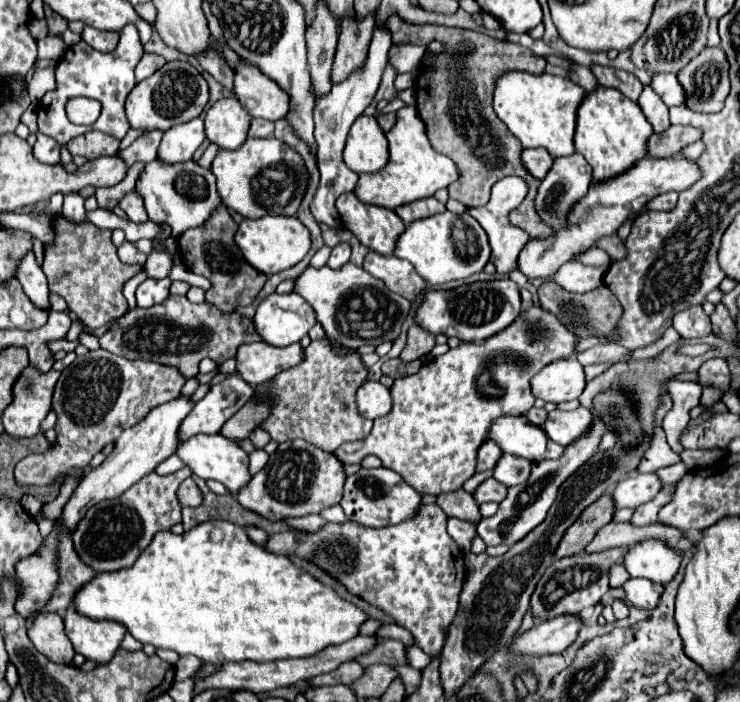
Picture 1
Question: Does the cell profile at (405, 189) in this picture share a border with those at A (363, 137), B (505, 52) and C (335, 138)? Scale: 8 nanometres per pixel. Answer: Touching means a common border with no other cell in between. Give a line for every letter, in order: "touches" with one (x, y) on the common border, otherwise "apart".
A: touches (388, 158)
B: touches (435, 149)
C: touches (356, 182)

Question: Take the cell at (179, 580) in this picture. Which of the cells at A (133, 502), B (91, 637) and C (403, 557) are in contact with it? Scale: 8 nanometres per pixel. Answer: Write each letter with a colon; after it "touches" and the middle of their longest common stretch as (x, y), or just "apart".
A: touches (137, 557)
B: touches (99, 619)
C: touches (276, 553)

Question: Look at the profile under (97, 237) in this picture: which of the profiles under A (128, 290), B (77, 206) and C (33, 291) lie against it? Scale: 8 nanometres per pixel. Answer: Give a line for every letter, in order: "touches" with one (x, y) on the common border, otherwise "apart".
A: touches (123, 286)
B: touches (70, 220)
C: touches (46, 278)

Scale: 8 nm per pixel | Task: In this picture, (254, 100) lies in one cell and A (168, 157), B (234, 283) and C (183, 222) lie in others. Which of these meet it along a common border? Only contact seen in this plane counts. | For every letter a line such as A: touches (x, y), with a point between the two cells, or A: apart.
A: apart
B: apart
C: apart

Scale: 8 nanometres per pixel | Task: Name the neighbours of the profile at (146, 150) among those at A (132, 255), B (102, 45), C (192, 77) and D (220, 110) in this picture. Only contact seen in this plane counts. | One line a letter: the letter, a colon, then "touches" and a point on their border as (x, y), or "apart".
A: apart
B: apart
C: touches (153, 130)
D: apart

